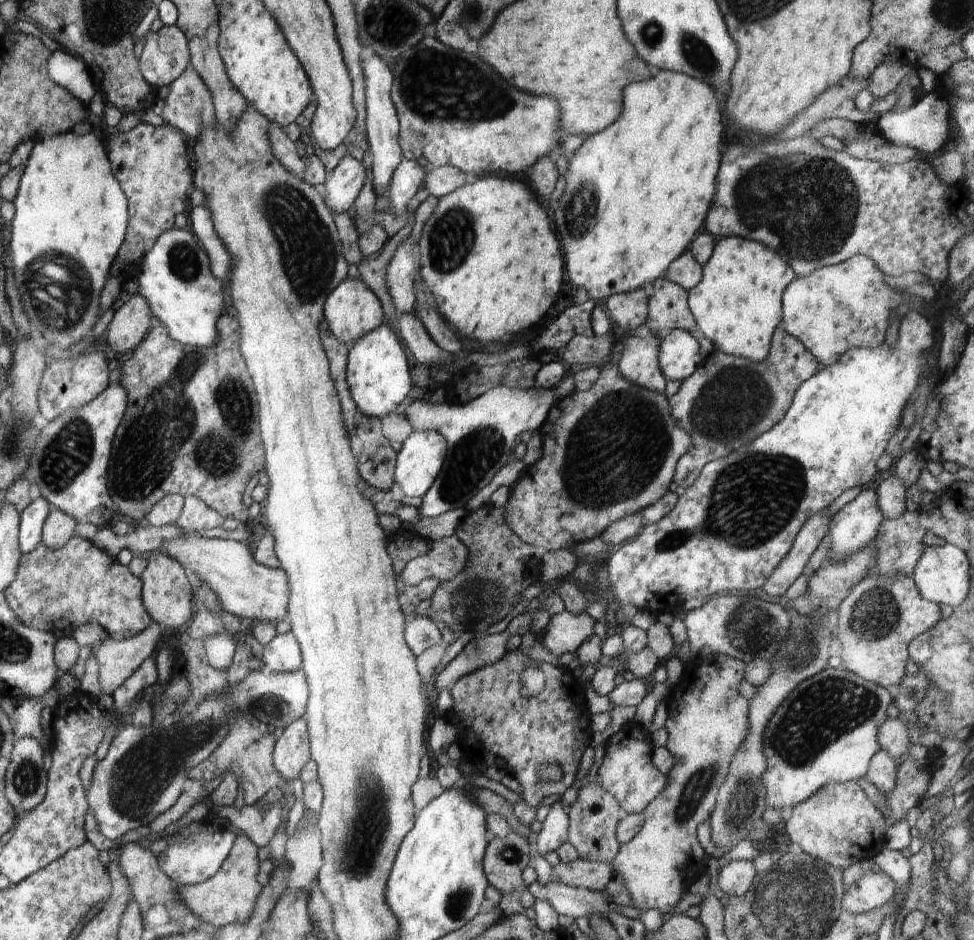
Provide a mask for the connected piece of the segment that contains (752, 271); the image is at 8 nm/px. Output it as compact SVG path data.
M725 237L716 244L712 257L703 267L700 283L688 291L687 304L697 328L703 337L710 340L714 349L728 355L746 358L752 362L763 362L769 354L776 328L783 323L782 292L794 280L792 268L772 250L758 242L740 237Z

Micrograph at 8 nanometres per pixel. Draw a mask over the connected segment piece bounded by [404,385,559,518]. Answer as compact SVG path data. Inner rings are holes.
M499 385L491 387L479 398L464 404L453 405L447 401L432 404L427 400L415 400L406 406L406 418L416 430L436 430L446 440L447 456L417 508L421 517L436 518L448 511L465 508L467 503L483 490L492 478L514 457L516 438L523 432L538 431L548 412L558 402L555 390L544 388L518 389Z

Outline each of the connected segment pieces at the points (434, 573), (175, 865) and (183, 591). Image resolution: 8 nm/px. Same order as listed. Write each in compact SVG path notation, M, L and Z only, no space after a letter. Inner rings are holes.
M455 536L442 538L429 542L428 550L410 560L404 568L402 568L402 581L408 586L418 585L426 578L436 578L439 582L450 581L463 573L468 566L468 550L466 546Z
M225 827L218 834L205 835L200 833L196 836L188 836L188 838L181 837L178 831L177 834L172 836L175 843L156 858L158 858L164 874L167 874L168 878L176 882L178 888L192 886L207 881L219 872L223 862L227 860L234 848L236 837L234 836L234 830L230 827Z
M163 552L150 553L146 556L146 570L142 572L144 591L142 593L144 607L156 619L158 625L167 628L180 628L184 626L192 616L192 588L188 584L188 578L174 558Z

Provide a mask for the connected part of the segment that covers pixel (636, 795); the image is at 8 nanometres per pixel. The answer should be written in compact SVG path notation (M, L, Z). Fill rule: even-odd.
M622 718L620 728L612 734L607 742L604 762L598 770L596 784L606 794L616 798L616 802L624 813L643 813L643 811L662 794L668 786L668 776L662 773L654 764L650 730L630 718Z

